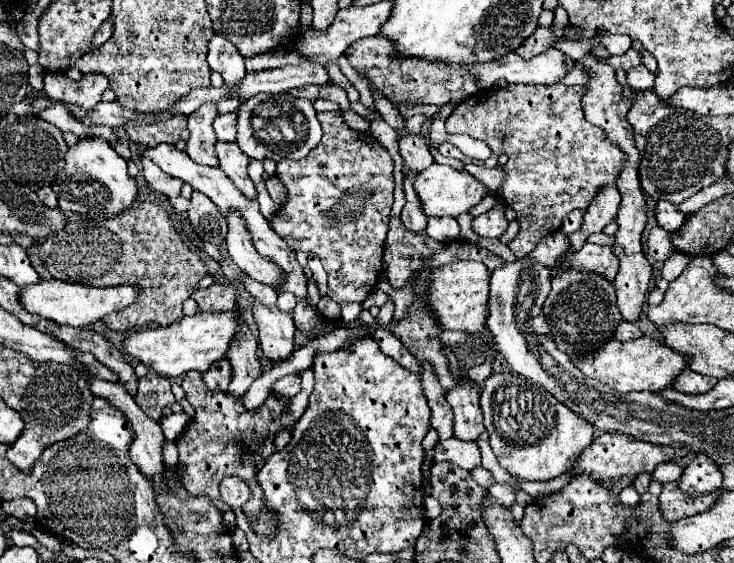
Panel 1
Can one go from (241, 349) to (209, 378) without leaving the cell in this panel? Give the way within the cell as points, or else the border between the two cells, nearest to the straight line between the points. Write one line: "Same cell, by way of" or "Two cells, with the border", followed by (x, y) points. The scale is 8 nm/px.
Two cells, with the border (226, 358), (227, 360), (230, 360), (232, 372), (232, 378), (227, 392)

